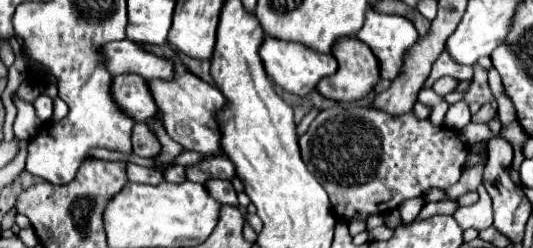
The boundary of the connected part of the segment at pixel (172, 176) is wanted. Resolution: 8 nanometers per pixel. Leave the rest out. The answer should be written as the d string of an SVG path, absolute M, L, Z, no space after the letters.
M180 165L168 167L168 169L164 171L164 181L168 181L168 183L182 183L184 179L186 179L184 167L180 167Z

